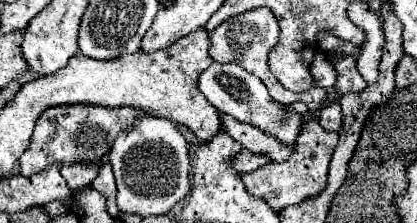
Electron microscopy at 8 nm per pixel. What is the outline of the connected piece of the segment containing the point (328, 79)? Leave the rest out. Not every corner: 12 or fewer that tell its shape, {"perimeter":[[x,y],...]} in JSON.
{"perimeter":[[318,51],[310,71],[316,87],[330,89],[336,69],[326,53]]}

